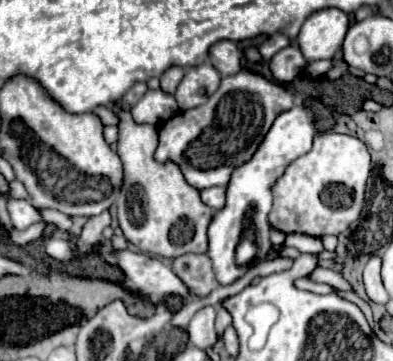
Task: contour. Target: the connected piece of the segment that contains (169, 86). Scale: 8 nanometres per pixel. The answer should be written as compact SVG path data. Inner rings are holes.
M171 66L169 70L165 70L165 74L161 76L161 88L169 94L173 94L177 90L177 84L181 82L181 76L185 74L185 68L181 66Z

